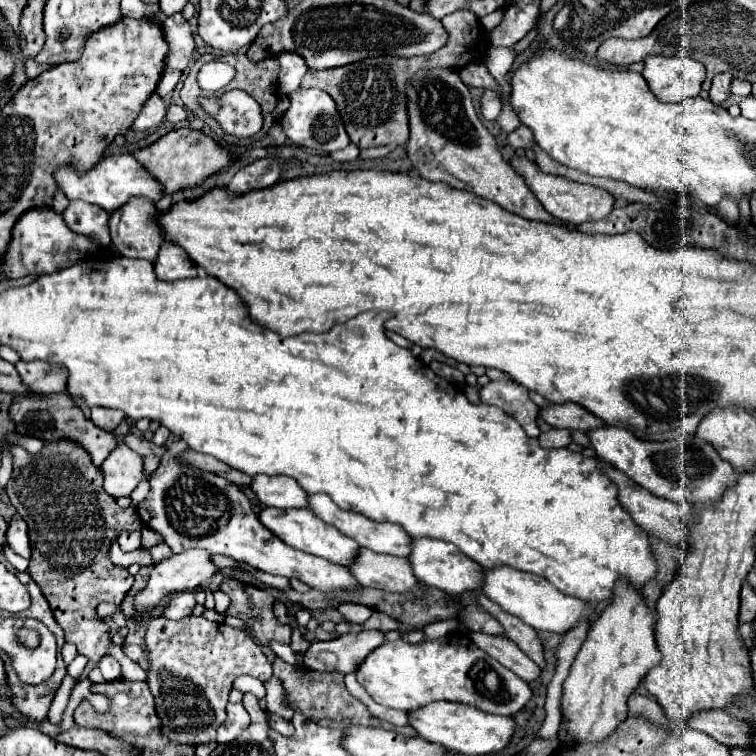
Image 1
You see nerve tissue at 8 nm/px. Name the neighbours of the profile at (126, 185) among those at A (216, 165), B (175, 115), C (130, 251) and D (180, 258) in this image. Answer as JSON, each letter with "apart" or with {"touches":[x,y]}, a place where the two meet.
{"A":{"touches":[148,172]},"B":"apart","C":{"touches":[131,198]},"D":"apart"}

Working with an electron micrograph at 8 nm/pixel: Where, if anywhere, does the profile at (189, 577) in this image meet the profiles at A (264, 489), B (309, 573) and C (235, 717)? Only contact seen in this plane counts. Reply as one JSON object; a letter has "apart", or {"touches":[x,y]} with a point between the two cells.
{"A":"apart","B":{"touches":[194,548]},"C":"apart"}

